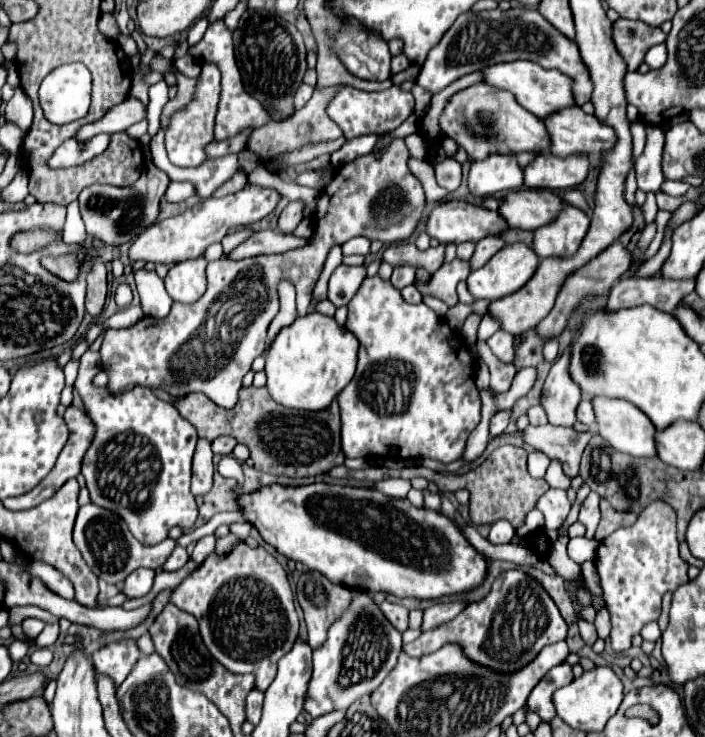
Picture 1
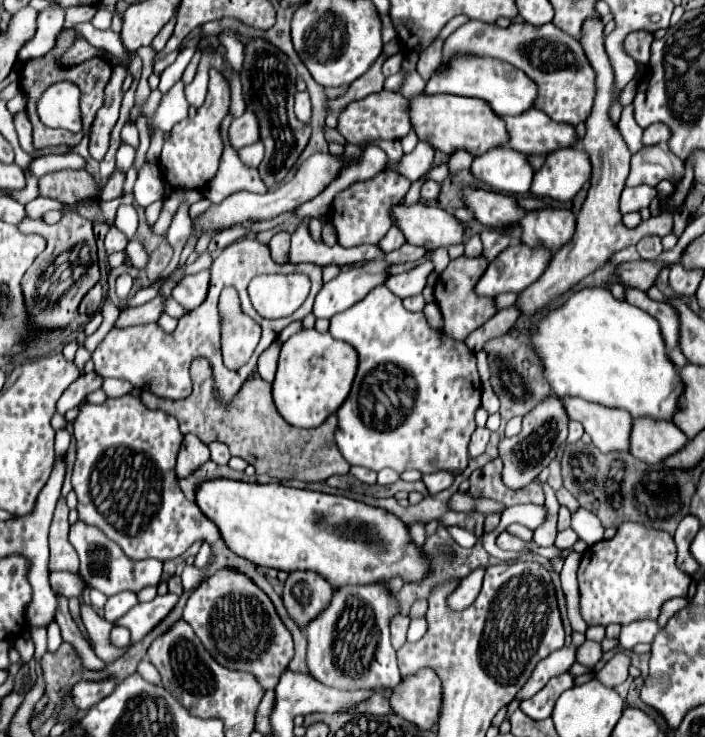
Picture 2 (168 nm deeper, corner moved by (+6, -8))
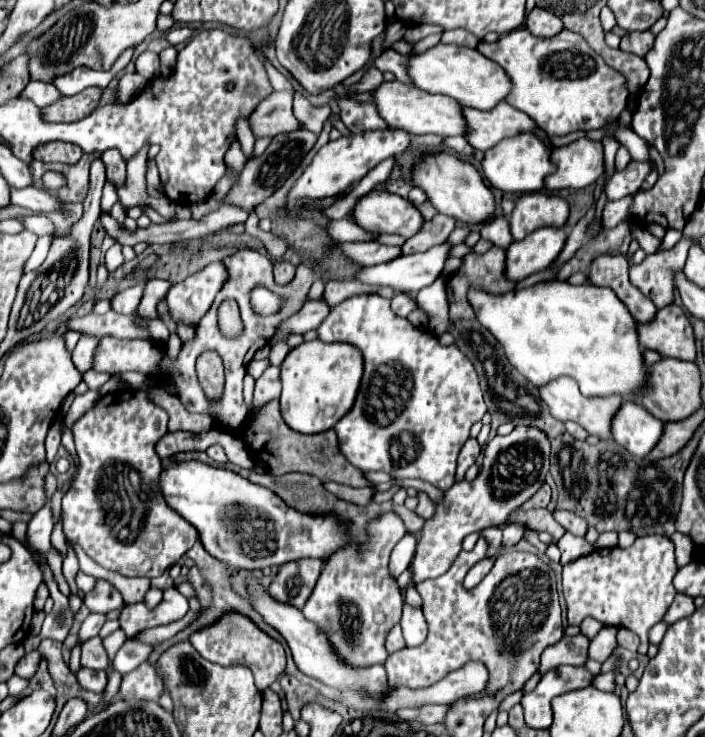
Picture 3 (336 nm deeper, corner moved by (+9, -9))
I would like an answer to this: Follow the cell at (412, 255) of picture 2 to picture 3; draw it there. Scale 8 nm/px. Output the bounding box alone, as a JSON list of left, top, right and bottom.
[401,214,455,254]

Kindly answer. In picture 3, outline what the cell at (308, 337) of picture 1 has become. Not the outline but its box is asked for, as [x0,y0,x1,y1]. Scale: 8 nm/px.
[281,340,363,434]

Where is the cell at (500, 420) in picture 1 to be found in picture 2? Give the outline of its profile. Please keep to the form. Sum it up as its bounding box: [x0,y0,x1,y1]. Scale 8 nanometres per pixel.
[468,427,490,459]

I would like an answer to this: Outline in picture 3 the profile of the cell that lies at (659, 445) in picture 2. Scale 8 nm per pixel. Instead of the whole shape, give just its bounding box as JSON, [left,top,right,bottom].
[613,400,663,458]

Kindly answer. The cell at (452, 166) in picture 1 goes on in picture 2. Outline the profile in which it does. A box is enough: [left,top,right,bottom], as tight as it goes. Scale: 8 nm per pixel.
[420,179,440,201]

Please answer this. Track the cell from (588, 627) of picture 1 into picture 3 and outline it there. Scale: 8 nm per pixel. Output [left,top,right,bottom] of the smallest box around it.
[589,626,617,662]

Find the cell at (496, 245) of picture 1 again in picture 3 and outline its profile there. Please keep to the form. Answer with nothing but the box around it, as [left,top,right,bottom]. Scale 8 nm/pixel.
[481,218,513,248]

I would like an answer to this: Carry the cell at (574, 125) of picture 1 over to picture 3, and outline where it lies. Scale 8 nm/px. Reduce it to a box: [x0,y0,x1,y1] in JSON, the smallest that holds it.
[463,102,537,152]

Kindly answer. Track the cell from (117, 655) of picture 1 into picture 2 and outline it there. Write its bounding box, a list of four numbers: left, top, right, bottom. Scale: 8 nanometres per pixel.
[72,679,116,711]

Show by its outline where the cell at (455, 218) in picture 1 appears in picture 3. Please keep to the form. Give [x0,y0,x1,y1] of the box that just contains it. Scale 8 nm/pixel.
[353,190,423,238]

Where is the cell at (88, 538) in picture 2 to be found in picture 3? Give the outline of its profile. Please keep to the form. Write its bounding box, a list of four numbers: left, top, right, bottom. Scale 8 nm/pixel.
[83,578,123,612]

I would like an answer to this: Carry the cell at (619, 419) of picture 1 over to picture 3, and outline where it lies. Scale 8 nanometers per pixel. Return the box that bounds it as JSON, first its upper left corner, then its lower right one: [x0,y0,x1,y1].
[539,378,623,440]

